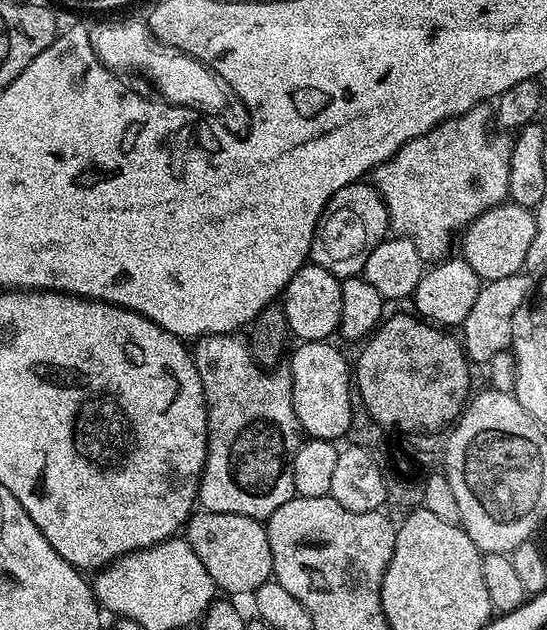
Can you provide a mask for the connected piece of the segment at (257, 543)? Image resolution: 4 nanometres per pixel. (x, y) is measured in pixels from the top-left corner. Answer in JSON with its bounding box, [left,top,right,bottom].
[183,510,272,594]

